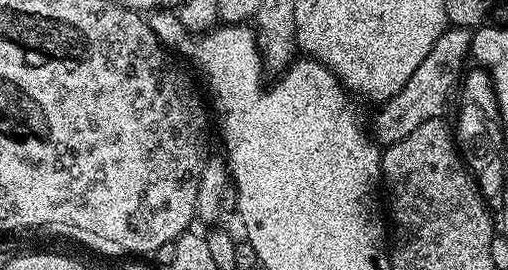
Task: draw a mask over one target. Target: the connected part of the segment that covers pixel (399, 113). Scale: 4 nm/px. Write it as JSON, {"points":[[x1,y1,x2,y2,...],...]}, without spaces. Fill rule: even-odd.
{"points":[[447,27,440,35,436,47,428,51,428,59,416,67,416,75,404,83,404,87,392,99,381,102,377,106,378,114,374,117,372,133,383,146,396,143,404,139,404,135,412,135,420,123,428,123,428,119,436,119,445,114,446,100,451,100,456,86,464,73,462,60,471,56,470,41,472,33,466,27]]}

